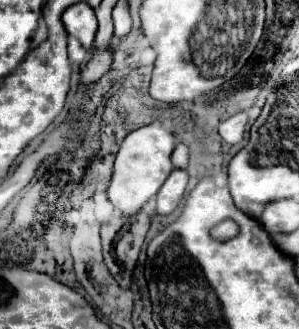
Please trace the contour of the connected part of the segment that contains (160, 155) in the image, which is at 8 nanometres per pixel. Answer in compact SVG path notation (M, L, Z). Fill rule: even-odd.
M154 120L152 124L142 126L124 138L116 154L114 176L108 188L108 198L124 216L134 216L150 198L158 194L160 186L166 182L166 178L174 170L170 162L174 148L176 148L176 138L170 130L162 126L160 120Z

